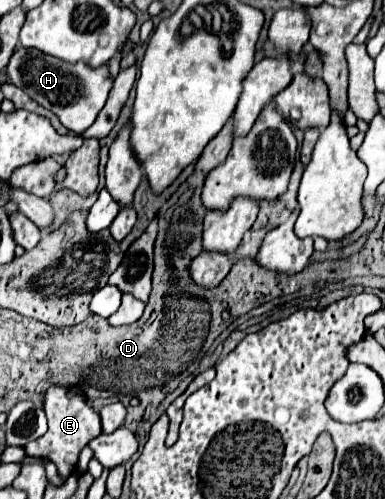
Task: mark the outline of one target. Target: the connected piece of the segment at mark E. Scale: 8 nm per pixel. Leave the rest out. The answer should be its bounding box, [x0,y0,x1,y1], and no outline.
[24,386,102,478]

